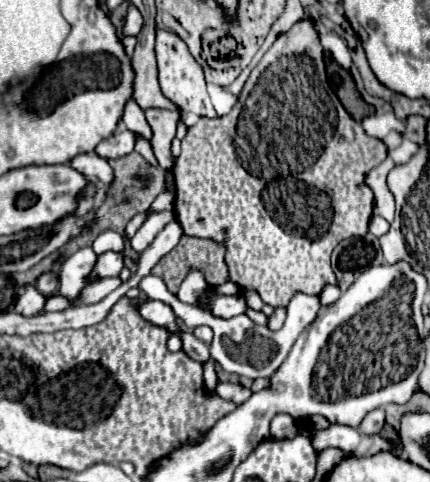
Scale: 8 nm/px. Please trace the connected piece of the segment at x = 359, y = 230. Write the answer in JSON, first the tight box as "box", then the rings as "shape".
{"box":[174,18,386,308],"shape":[[[304,18],[302,22],[294,24],[286,36],[280,36],[272,48],[264,54],[264,58],[258,62],[258,66],[252,70],[250,78],[246,80],[242,94],[232,108],[232,112],[224,118],[210,120],[210,118],[200,118],[198,124],[194,124],[188,134],[182,140],[182,154],[178,162],[174,164],[174,174],[176,174],[176,218],[180,226],[184,228],[184,234],[188,236],[206,236],[212,238],[226,248],[226,266],[230,270],[230,280],[244,292],[258,292],[260,298],[266,304],[272,306],[282,306],[286,308],[288,302],[292,300],[294,294],[304,292],[312,296],[320,296],[324,284],[336,284],[336,276],[330,266],[330,254],[332,250],[350,236],[364,236],[368,234],[368,222],[372,218],[372,192],[370,188],[362,186],[364,174],[378,166],[386,158],[386,146],[378,138],[370,138],[364,134],[364,128],[360,126],[360,138],[358,138],[358,122],[344,110],[342,102],[338,96],[332,92],[326,76],[326,62],[324,62],[324,48],[318,38],[318,30],[314,20]]]}

